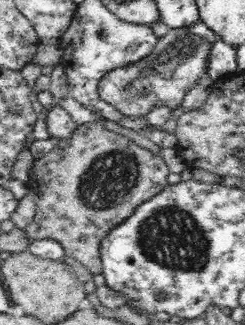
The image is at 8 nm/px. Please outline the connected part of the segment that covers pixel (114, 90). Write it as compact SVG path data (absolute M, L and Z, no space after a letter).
M199 20L190 27L169 29L159 38L155 51L149 57L126 68L107 72L99 85L100 97L129 117L144 116L160 100L174 111L182 106L185 94L205 77L207 48L216 41L217 36Z

